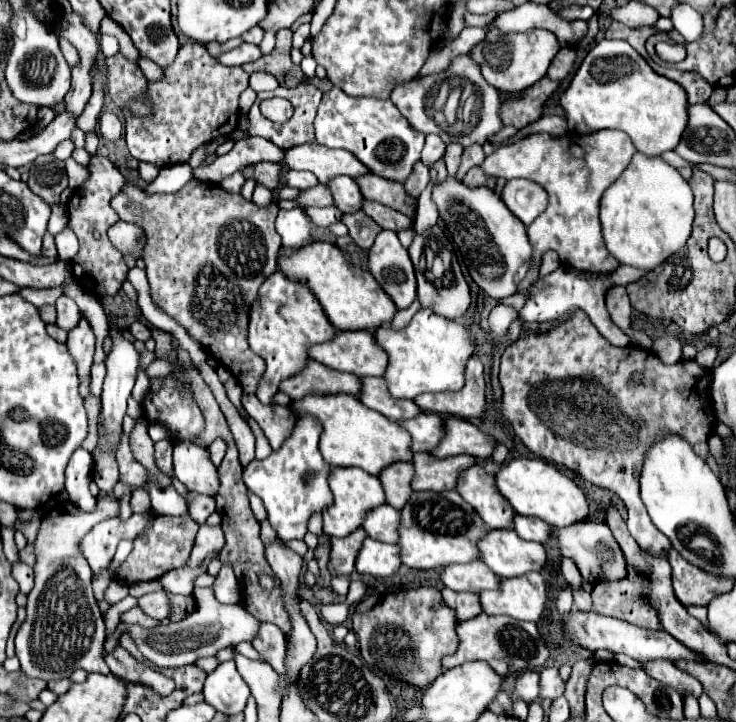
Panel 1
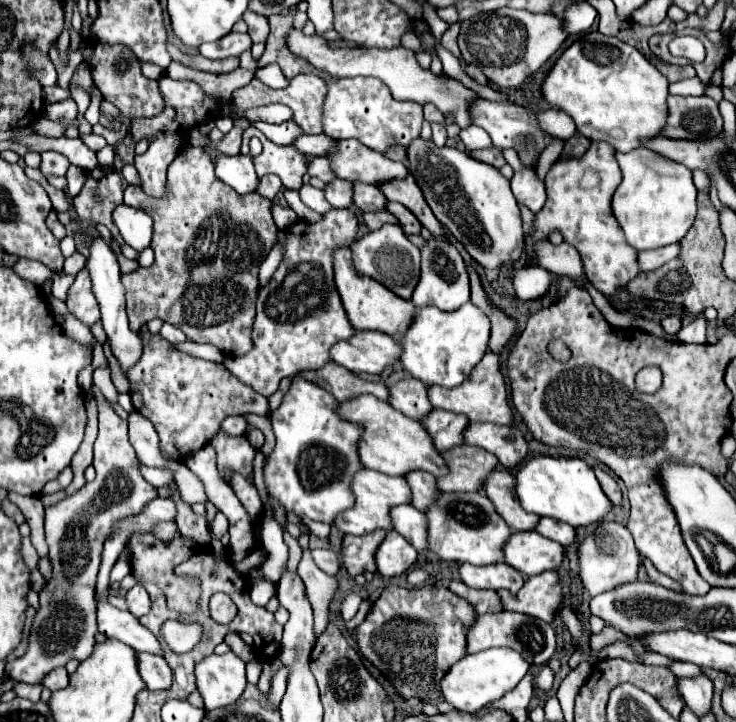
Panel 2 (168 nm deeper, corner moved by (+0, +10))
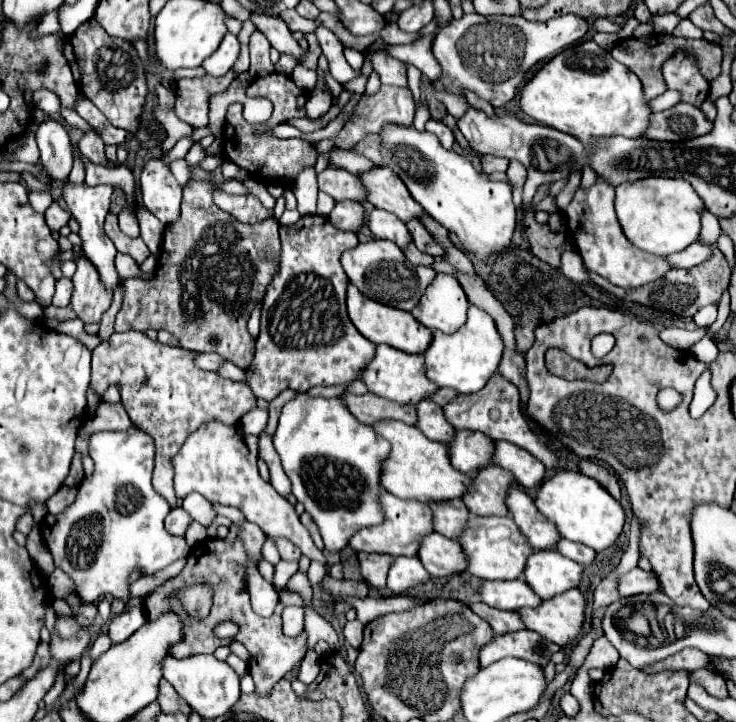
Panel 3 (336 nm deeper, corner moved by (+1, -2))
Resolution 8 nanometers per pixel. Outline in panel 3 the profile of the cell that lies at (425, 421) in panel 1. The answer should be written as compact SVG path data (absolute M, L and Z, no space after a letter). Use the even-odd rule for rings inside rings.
M457 430L455 440L449 444L451 464L457 470L471 476L481 468L493 464L493 452L495 452L495 440L483 436L483 432Z

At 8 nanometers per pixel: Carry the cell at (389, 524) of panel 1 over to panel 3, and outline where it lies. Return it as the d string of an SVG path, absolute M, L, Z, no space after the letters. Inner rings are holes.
M437 532L429 534L419 546L419 560L433 578L447 578L451 574L467 572L467 556L455 540Z

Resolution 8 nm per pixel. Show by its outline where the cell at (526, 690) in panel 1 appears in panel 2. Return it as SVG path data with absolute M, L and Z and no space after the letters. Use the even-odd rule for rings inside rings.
M542 666L534 680L536 680L536 688L538 688L538 690L548 692L548 690L553 686L554 672L550 672L550 668L548 666Z

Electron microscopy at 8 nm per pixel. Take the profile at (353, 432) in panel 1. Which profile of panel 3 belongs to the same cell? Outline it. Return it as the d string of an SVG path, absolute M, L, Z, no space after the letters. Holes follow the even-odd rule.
M383 420L375 424L375 432L391 442L391 456L383 466L381 484L387 492L403 498L403 500L419 500L423 504L461 498L473 486L473 478L451 468L451 460L447 460L447 446L435 440L427 440L415 426L407 426L395 420Z

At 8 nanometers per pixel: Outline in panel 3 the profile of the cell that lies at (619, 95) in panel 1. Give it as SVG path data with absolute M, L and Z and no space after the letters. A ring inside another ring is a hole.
M593 40L579 42L567 50L563 50L559 56L551 58L547 64L543 64L535 76L521 88L521 110L531 116L533 120L557 128L561 132L567 132L571 136L577 136L583 144L593 142L599 136L625 136L625 138L641 138L647 124L649 124L649 106L643 98L643 86L639 78L621 62L617 62L607 50L599 48Z

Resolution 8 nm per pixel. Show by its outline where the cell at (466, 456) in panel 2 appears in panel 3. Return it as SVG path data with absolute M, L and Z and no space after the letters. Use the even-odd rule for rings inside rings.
M489 466L475 474L475 488L463 496L463 502L467 508L477 516L509 516L507 512L507 488L515 484L515 476L511 472Z

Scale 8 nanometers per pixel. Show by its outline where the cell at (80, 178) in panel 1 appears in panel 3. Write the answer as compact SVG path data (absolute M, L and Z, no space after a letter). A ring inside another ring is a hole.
M57 9L46 14L42 21L39 23L35 31L32 32L31 38L36 39L45 34L52 34L61 31L59 26Z

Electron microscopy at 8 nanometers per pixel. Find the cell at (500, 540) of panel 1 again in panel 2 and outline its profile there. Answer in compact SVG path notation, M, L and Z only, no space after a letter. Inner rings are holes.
M534 530L512 532L508 544L504 544L504 562L526 576L540 574L544 570L556 570L562 558L562 544L552 542Z

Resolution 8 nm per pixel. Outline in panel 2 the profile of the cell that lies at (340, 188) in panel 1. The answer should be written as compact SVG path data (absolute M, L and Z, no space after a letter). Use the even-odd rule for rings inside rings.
M352 184L354 188L354 206L362 212L384 210L386 196L372 184Z

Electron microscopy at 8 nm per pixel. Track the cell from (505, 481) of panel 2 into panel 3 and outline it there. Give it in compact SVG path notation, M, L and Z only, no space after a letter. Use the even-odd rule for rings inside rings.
M521 488L509 490L507 508L511 510L515 524L527 536L529 544L535 550L551 550L561 540L559 530L549 520L543 520L543 516L539 516L539 510L535 508L533 498Z

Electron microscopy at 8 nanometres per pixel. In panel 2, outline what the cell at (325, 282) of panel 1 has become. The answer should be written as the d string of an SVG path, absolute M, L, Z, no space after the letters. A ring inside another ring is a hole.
M336 248L334 252L334 280L336 280L336 290L340 294L340 300L344 304L344 310L348 314L350 324L354 330L378 330L384 334L404 334L410 326L410 320L414 316L414 304L410 300L402 300L376 280L356 272L352 264L352 250L346 248Z

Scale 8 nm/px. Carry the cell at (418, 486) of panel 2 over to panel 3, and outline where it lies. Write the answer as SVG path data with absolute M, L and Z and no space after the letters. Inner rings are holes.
M455 498L449 502L429 504L435 516L435 532L457 540L459 532L463 532L463 524L471 518L471 512L467 506L463 506L463 500Z

